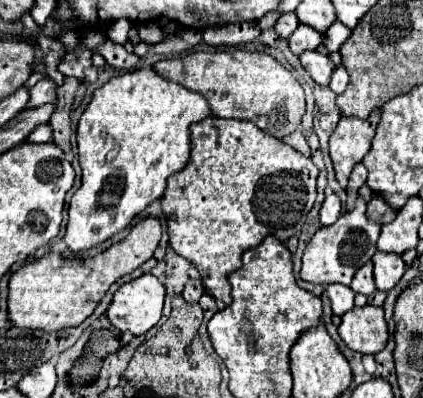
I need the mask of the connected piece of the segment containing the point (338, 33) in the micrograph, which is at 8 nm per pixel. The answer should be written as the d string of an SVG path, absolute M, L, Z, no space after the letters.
M335 22L327 32L325 32L325 46L329 52L339 52L339 48L345 44L345 40L351 36L351 30L339 22Z

